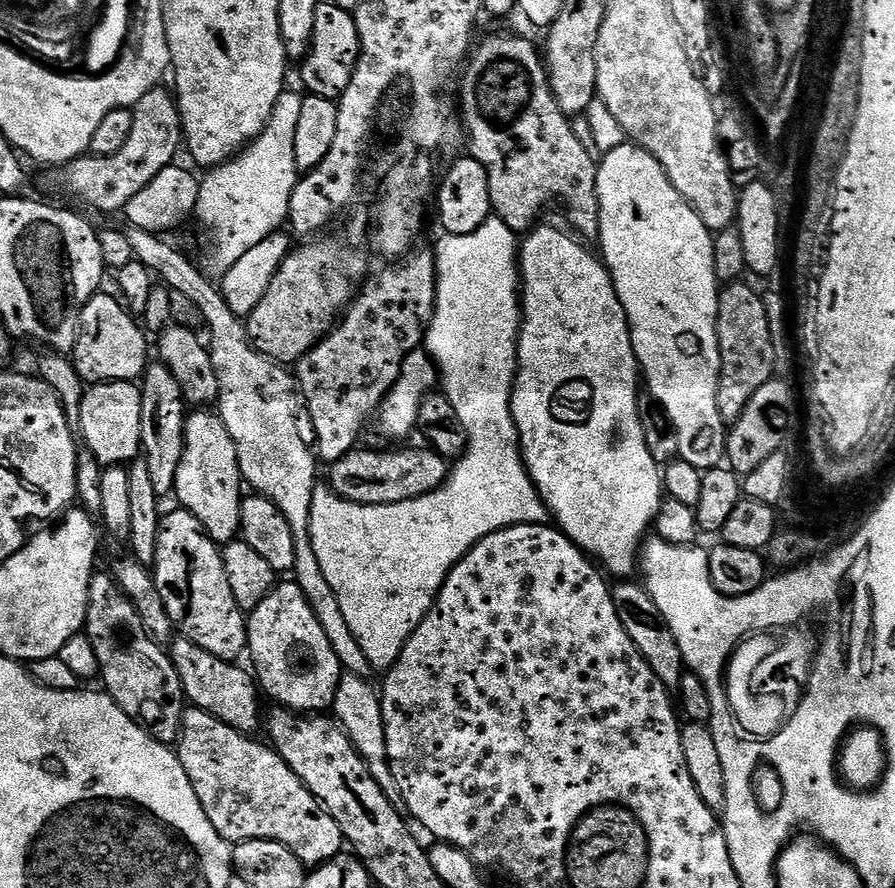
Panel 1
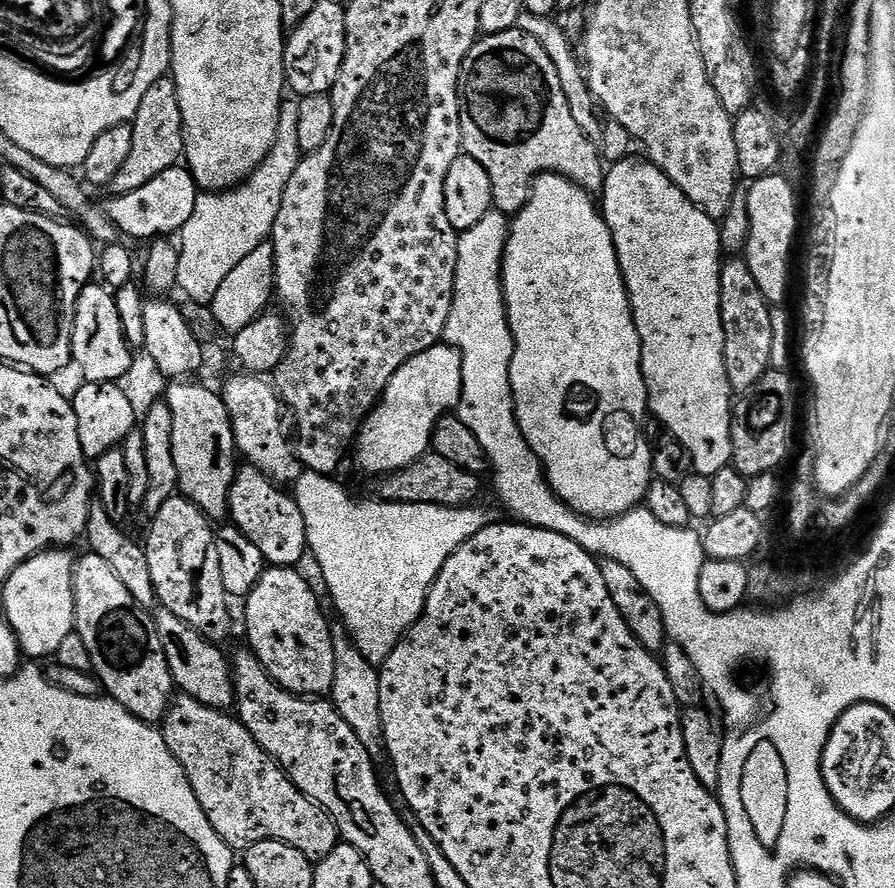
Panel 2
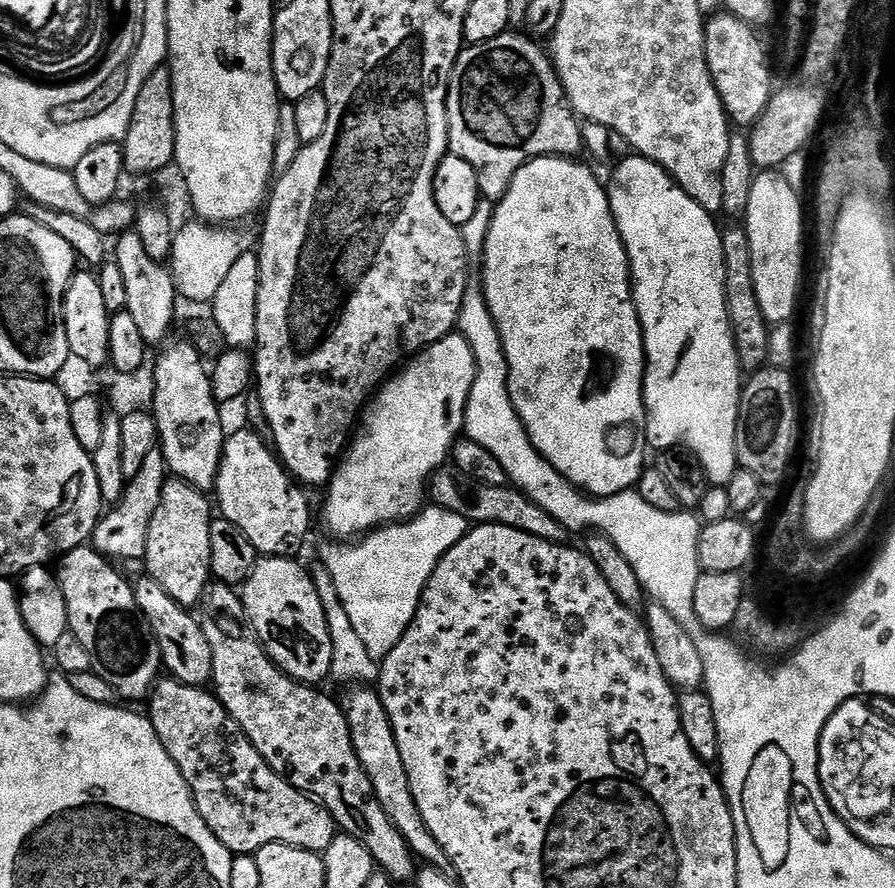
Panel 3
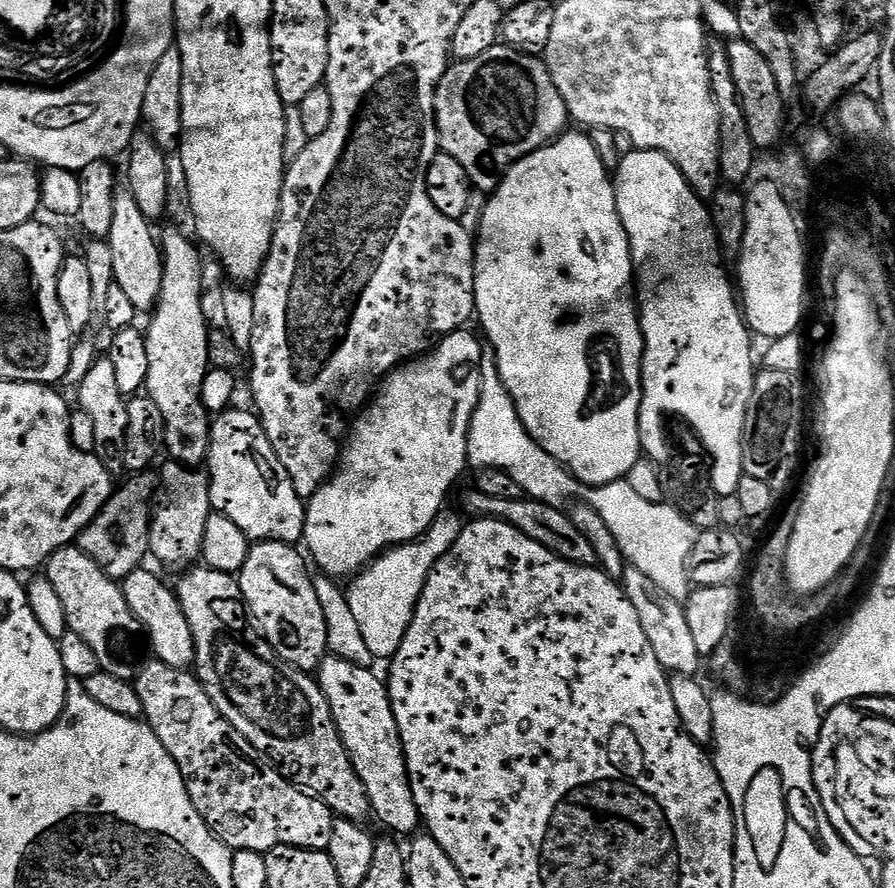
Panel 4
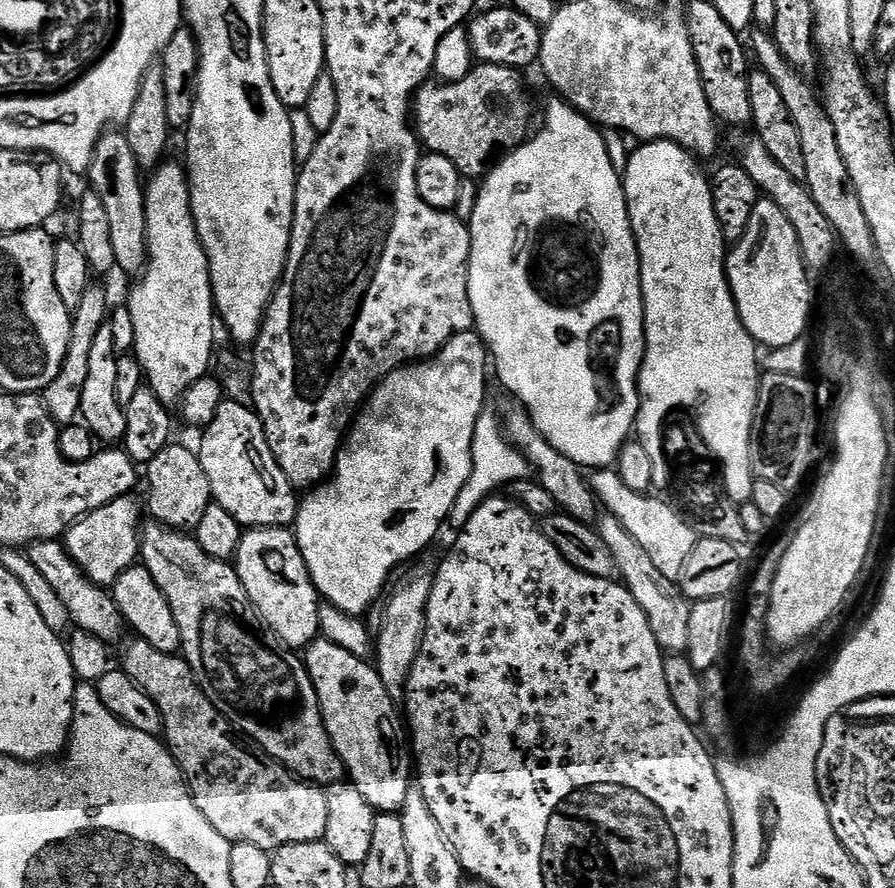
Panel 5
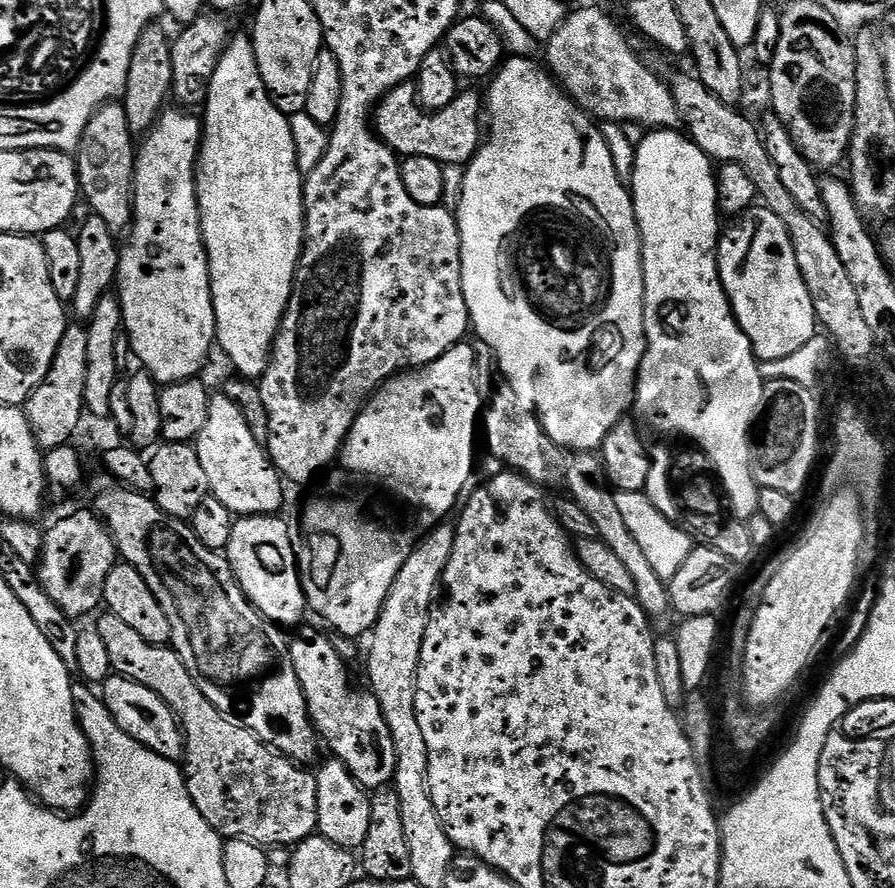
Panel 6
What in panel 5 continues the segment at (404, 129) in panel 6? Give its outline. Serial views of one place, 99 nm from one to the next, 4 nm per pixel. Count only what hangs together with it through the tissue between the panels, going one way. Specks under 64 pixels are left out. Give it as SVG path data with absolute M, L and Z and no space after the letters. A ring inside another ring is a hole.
M477 63L466 78L456 84L425 82L414 97L414 131L423 147L450 158L461 177L484 178L501 158L529 139L532 128L532 100L524 89L519 71L498 64Z

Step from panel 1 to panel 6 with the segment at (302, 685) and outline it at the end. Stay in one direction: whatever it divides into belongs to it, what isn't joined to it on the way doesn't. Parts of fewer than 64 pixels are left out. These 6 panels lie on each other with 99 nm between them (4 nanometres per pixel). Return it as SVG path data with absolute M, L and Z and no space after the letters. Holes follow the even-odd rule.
M279 515L270 516L245 516L237 519L234 530L230 534L230 542L226 549L226 559L240 583L240 588L246 594L246 598L253 604L265 618L273 624L287 626L296 624L303 618L304 612L309 611L308 600L304 596L304 581L302 569L298 563L297 545L292 545L292 536L288 533L288 524L279 520Z

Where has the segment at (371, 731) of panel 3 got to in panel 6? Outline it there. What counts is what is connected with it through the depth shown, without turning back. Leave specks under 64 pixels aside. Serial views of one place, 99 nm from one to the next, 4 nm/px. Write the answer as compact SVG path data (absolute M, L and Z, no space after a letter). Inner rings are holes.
M308 628L297 640L290 644L294 670L298 674L298 682L302 682L302 690L308 702L308 714L316 725L317 733L335 759L341 760L350 770L350 774L366 790L384 790L396 779L398 753L394 750L394 738L390 734L390 726L382 712L382 706L375 692L364 688L352 688L352 676L348 673L348 664L344 656L324 636L319 636L314 629Z

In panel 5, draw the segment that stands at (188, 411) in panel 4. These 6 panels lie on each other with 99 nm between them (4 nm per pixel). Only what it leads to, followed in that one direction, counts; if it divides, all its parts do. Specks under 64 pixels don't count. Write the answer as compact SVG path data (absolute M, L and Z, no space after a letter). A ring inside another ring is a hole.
M161 163L160 167L151 173L152 176L147 177L146 187L144 190L144 201L146 202L146 238L148 239L148 263L142 269L140 281L132 288L132 297L126 301L126 307L130 312L130 316L134 322L134 355L140 364L141 370L144 371L144 378L147 387L152 389L163 404L169 406L179 405L182 394L186 394L186 390L190 390L190 386L194 382L198 382L203 376L209 375L210 369L214 364L214 351L212 352L212 343L216 340L216 332L212 327L217 327L218 316L214 311L214 301L212 299L212 279L210 278L210 270L208 269L208 255L202 246L202 242L198 238L198 230L196 223L192 217L192 203L190 202L190 190L188 189L188 173L185 165Z

